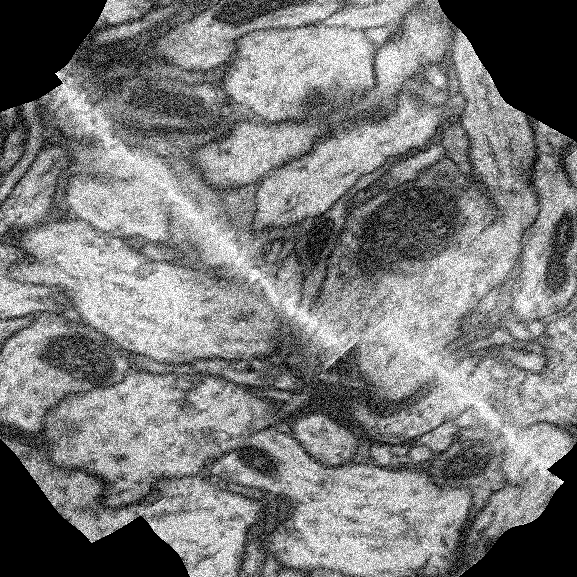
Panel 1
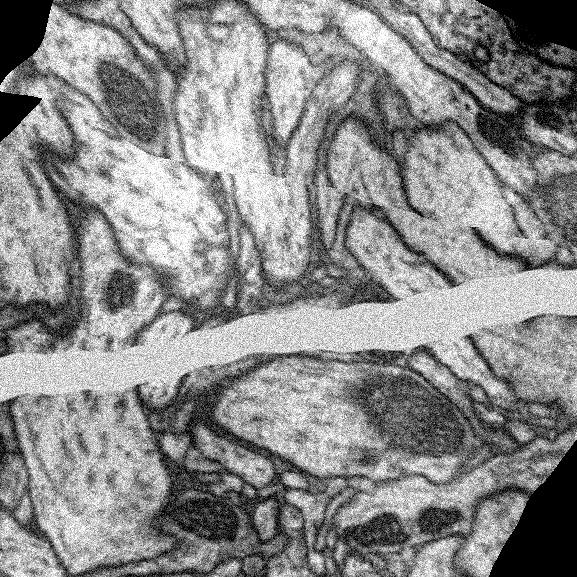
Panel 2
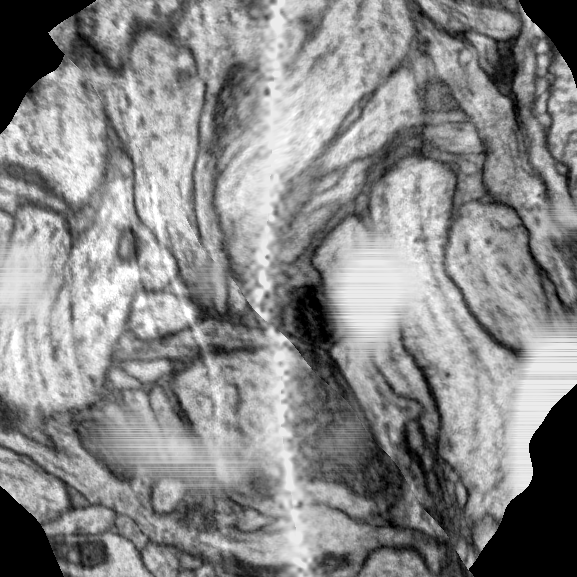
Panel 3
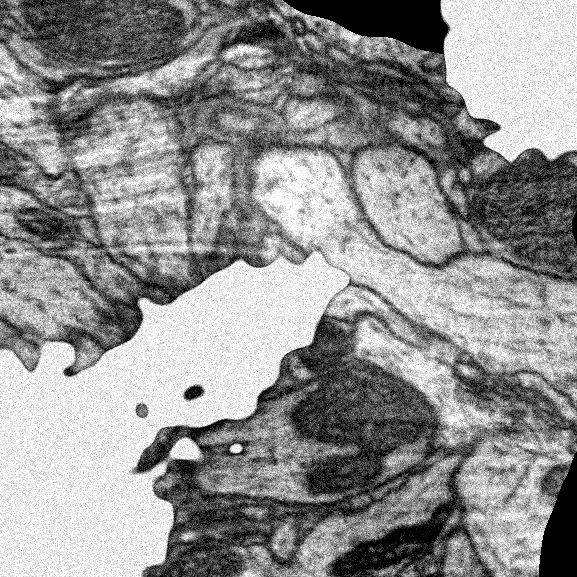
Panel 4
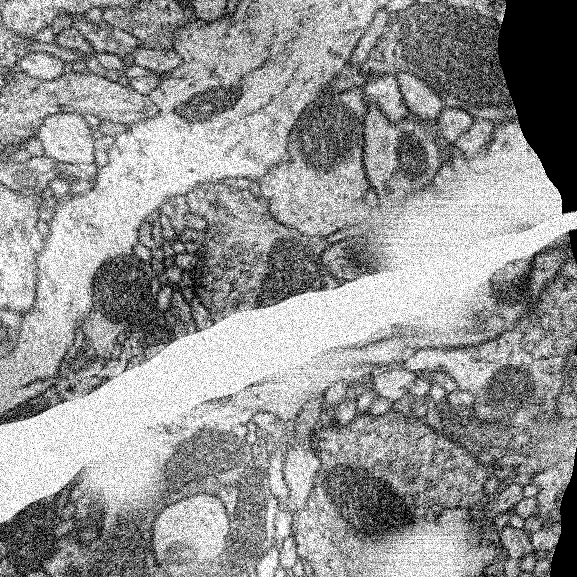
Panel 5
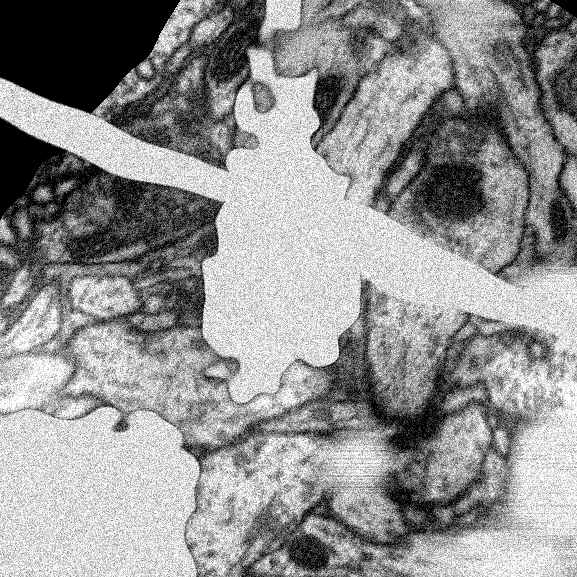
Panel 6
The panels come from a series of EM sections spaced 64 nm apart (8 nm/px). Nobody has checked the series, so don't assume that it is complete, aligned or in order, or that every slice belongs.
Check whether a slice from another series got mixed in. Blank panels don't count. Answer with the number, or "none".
5

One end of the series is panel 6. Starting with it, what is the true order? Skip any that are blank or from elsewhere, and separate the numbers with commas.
6, 1, 2, 3, 4

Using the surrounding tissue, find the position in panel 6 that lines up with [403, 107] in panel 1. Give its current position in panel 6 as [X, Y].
[388, 79]

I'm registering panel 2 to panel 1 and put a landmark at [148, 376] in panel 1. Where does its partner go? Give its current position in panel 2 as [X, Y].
[218, 207]

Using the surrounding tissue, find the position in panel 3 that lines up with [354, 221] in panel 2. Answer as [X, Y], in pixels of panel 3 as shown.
[341, 238]

